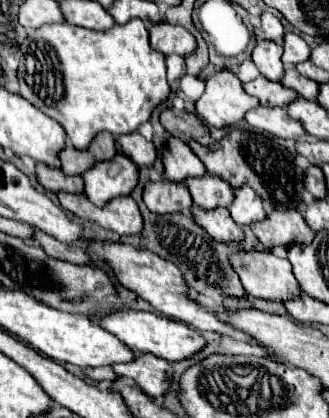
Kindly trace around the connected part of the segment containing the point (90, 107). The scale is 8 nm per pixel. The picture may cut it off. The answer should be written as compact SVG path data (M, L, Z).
M132 19L130 23L116 25L108 31L90 31L70 23L54 23L36 29L30 33L28 47L20 59L18 81L20 95L48 117L56 119L66 129L68 141L80 151L90 147L94 135L102 131L110 131L116 137L138 131L138 127L150 119L152 111L170 95L164 55L150 47L148 29L140 19Z

